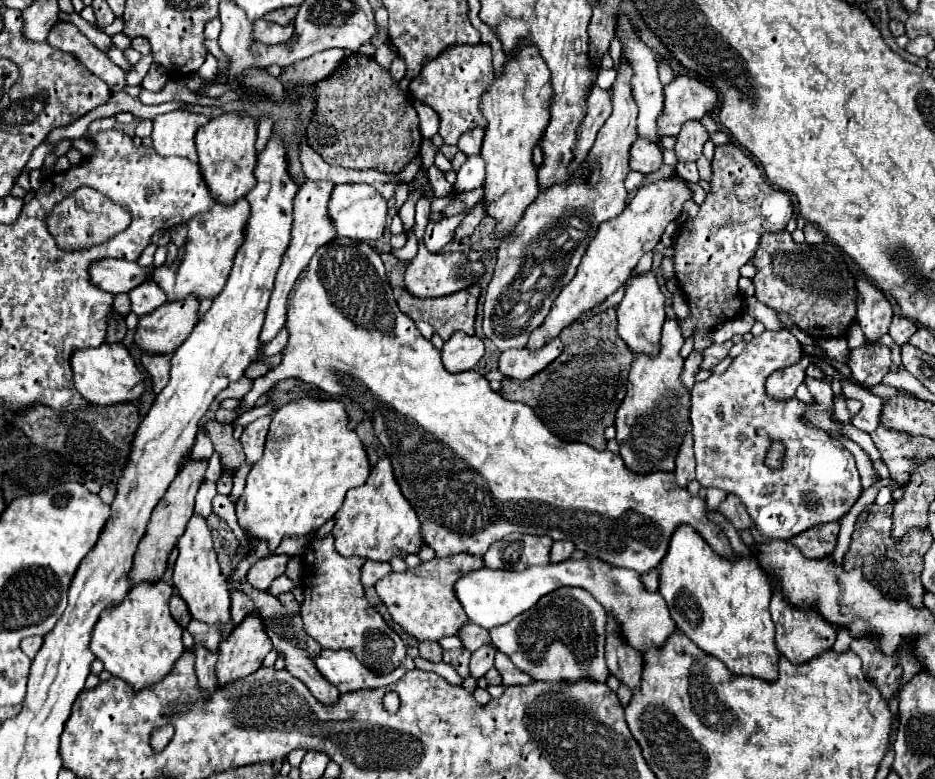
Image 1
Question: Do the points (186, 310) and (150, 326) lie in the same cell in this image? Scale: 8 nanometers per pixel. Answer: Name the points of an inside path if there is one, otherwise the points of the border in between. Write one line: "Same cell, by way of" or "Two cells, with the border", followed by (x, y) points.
Same cell, by way of (178, 318)

